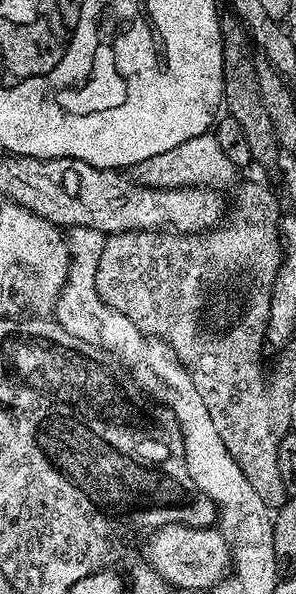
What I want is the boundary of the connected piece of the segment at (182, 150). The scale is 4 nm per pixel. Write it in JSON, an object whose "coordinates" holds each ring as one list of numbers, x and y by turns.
{"coordinates":[[213,132,199,136,191,136,191,140,183,140,168,152,159,152,159,156,150,156,147,160,139,160,131,168,133,181,147,188,183,188,184,186,211,186,215,190,224,191,236,180,239,167,228,159,228,152,220,147,219,140]]}

